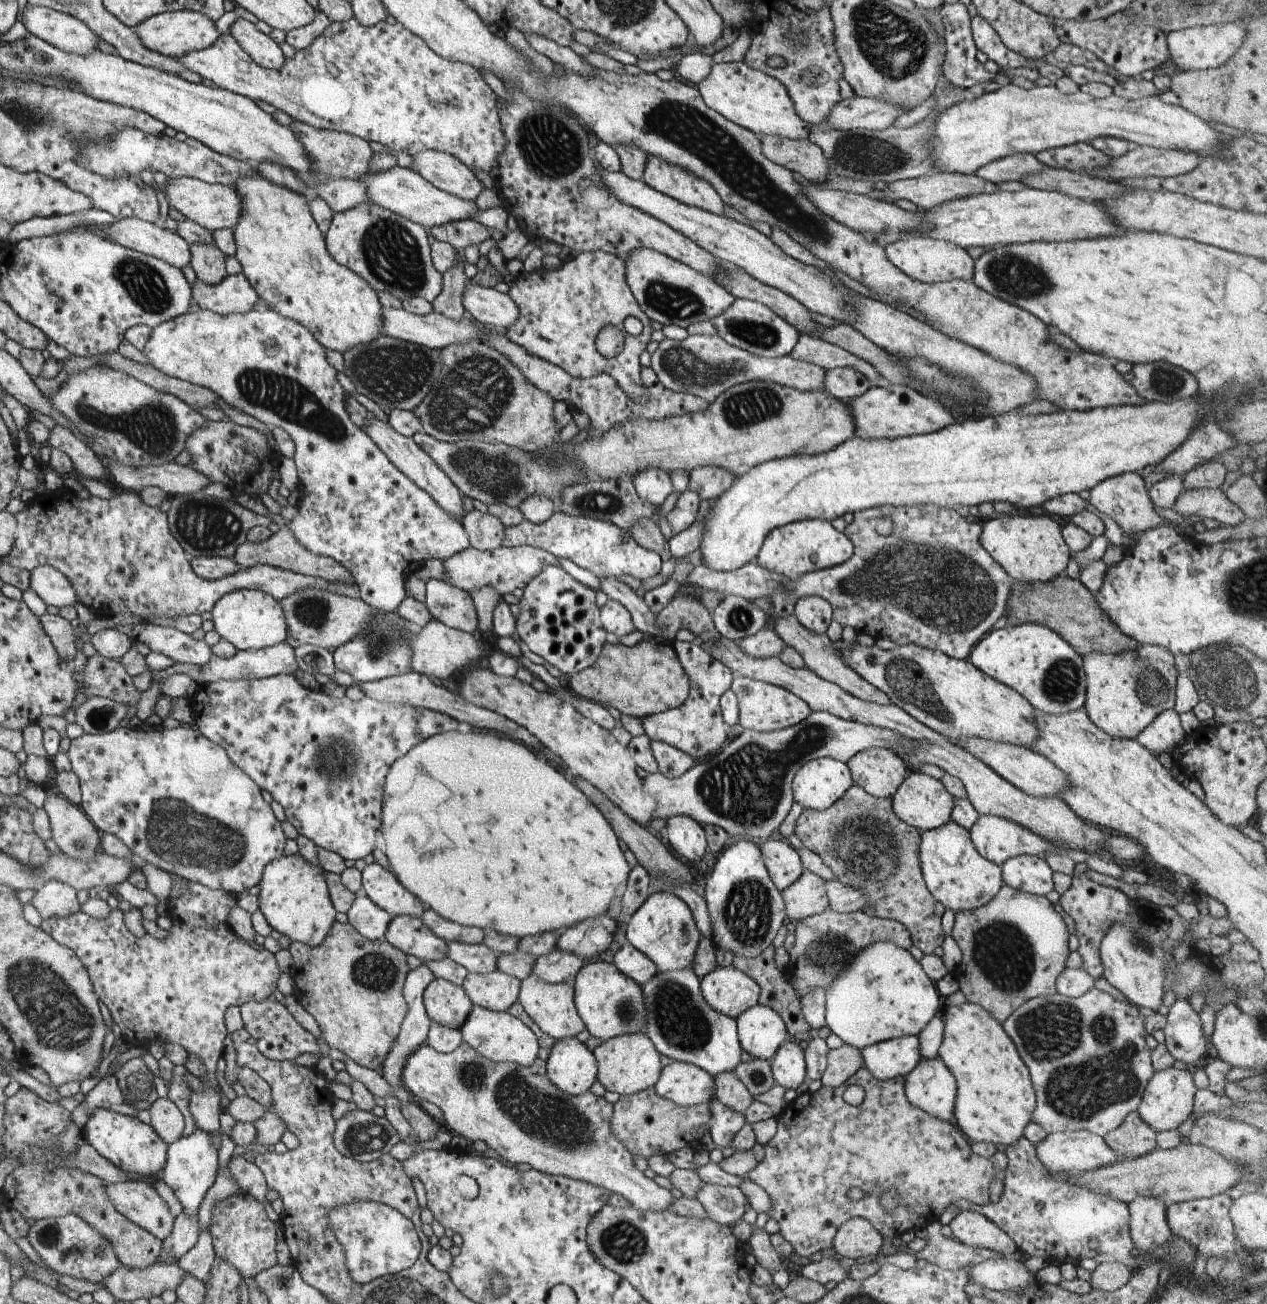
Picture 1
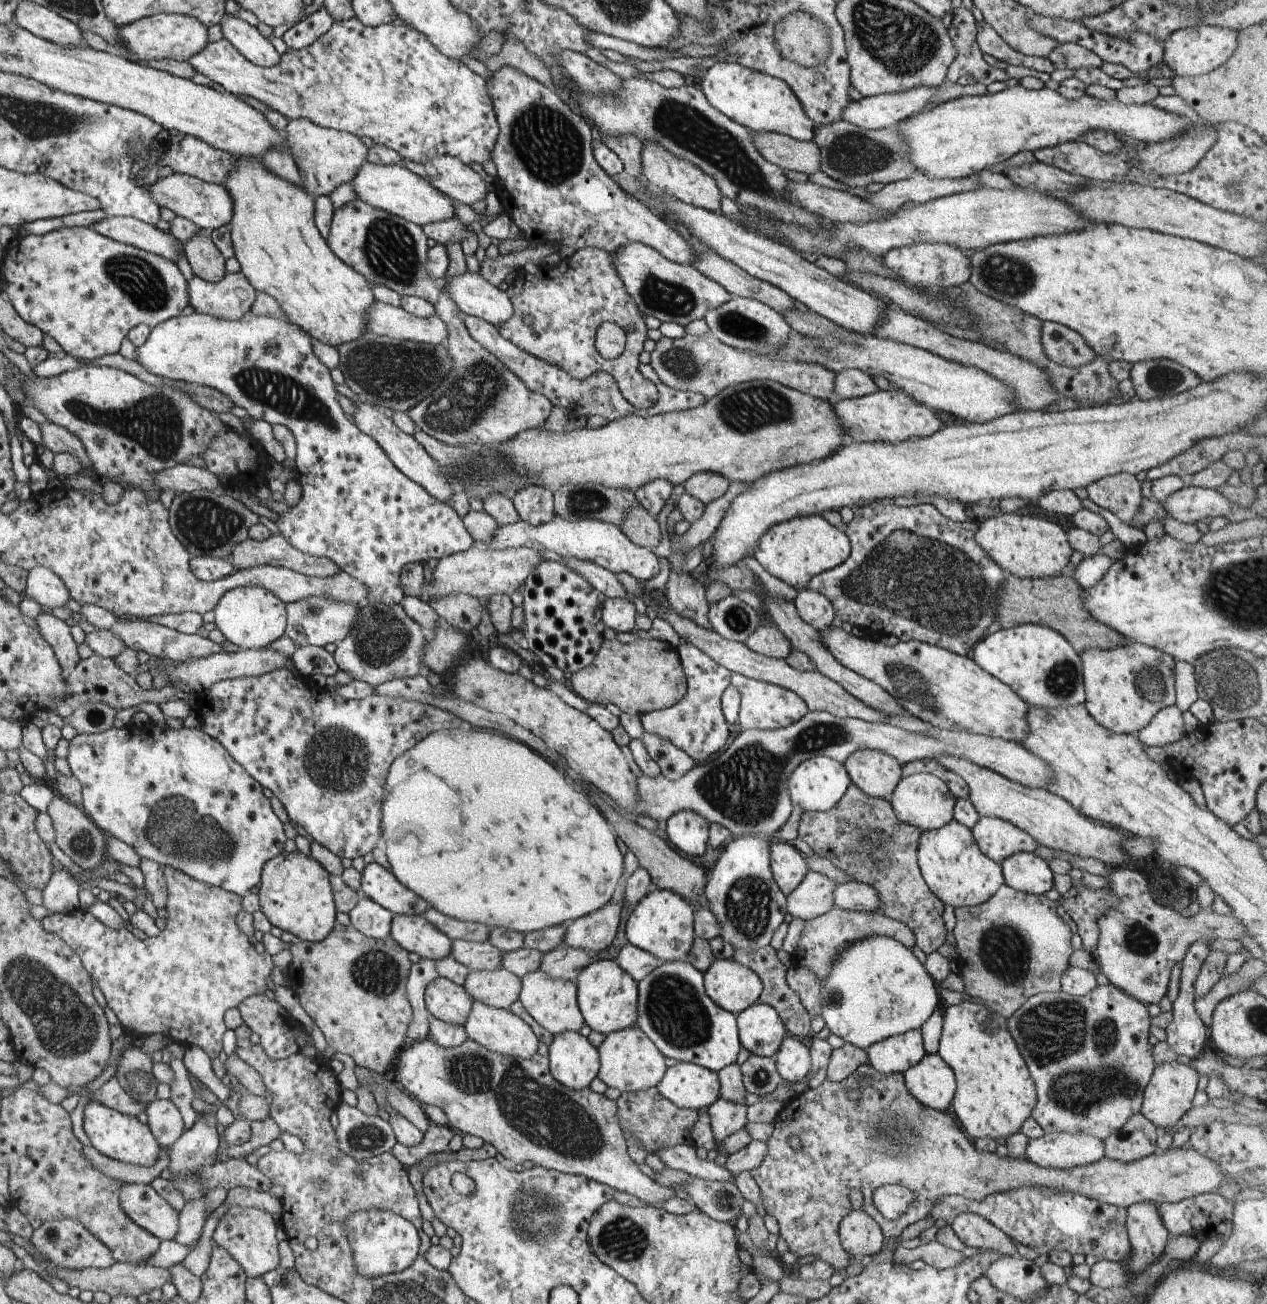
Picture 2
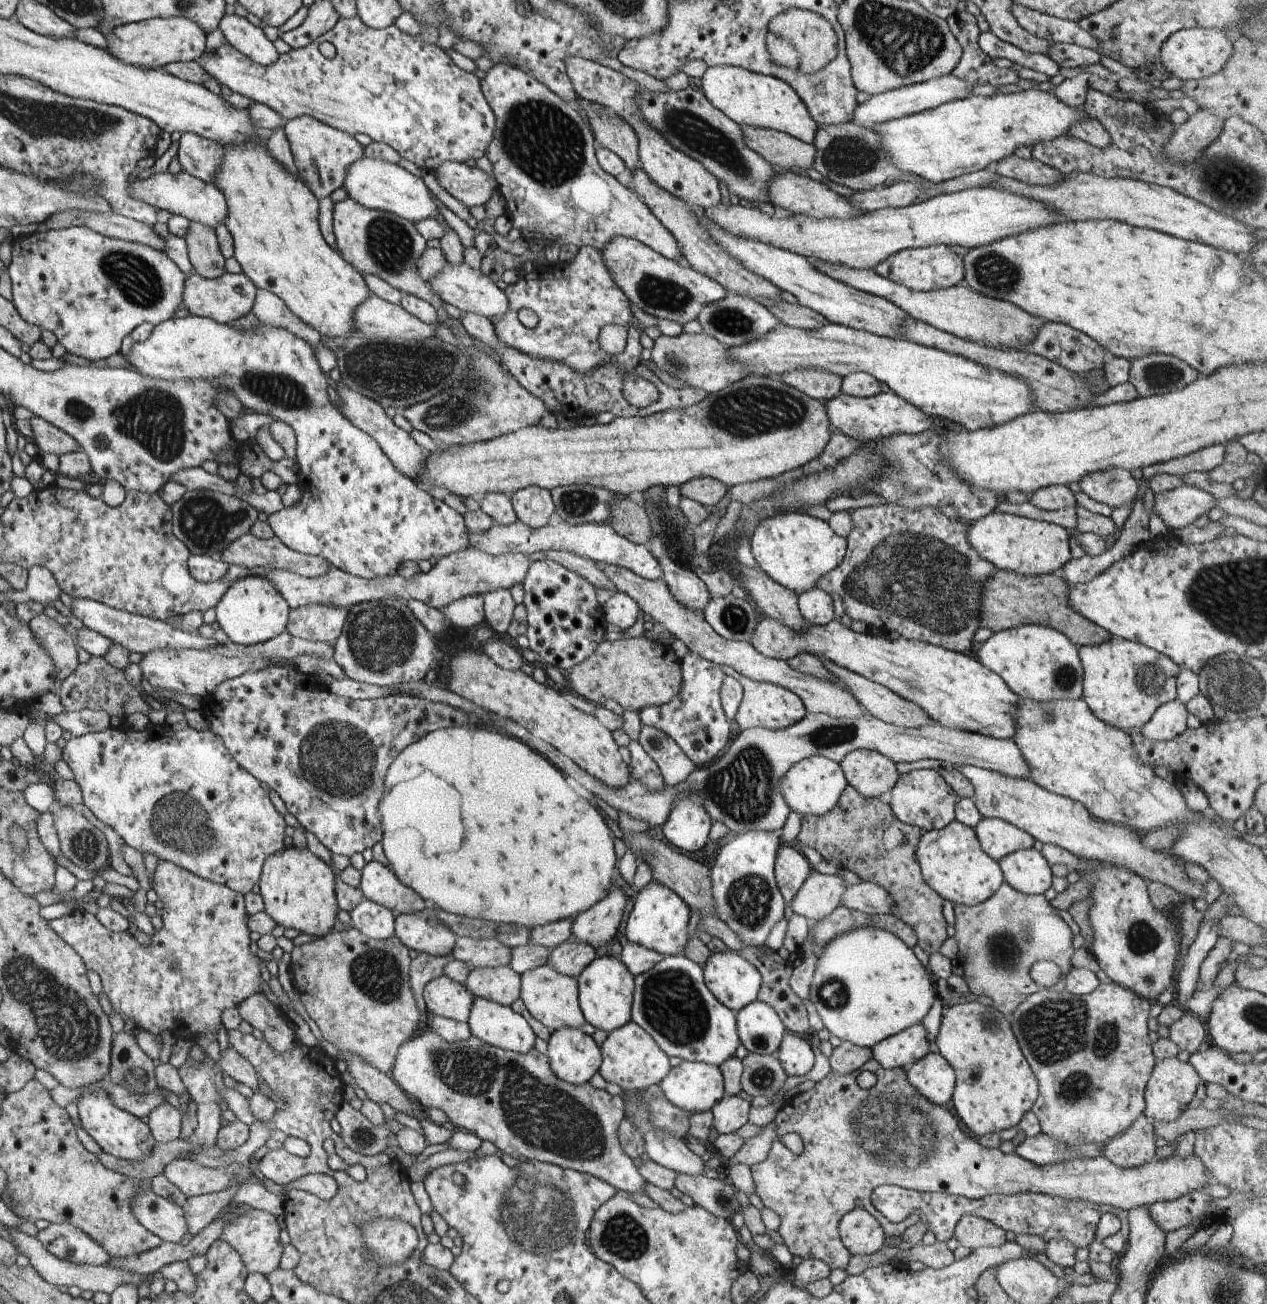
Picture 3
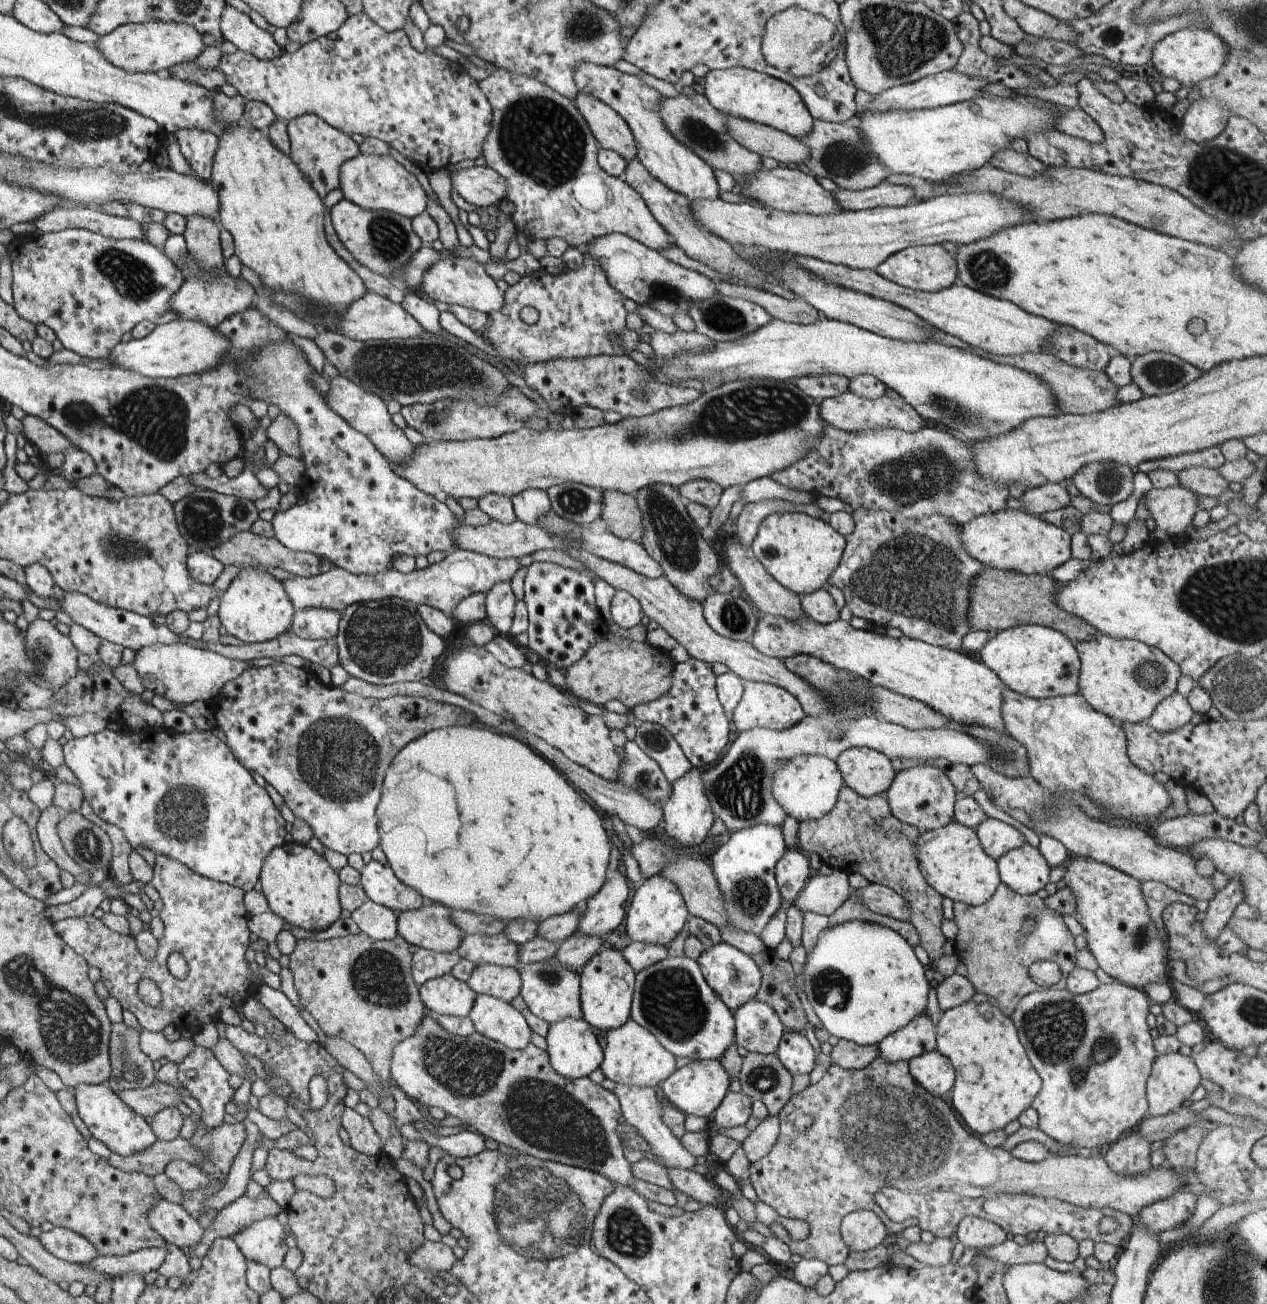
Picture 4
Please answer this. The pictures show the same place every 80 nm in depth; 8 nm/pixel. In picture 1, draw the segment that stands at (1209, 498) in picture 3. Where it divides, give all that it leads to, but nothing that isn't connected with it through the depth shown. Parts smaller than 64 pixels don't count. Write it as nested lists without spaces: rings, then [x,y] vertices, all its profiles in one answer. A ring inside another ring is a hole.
[[[1222,489],[1183,490],[1172,509],[1186,520],[1196,514],[1203,519],[1218,520],[1222,526],[1234,526],[1247,518],[1247,514]]]

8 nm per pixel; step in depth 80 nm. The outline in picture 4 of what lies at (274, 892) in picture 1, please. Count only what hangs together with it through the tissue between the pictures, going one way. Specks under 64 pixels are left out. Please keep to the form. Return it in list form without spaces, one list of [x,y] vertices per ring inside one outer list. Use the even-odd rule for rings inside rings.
[[[294,840],[273,849],[260,874],[269,910],[292,926],[318,932],[332,926],[342,914],[340,879],[322,855],[308,845],[301,845]]]

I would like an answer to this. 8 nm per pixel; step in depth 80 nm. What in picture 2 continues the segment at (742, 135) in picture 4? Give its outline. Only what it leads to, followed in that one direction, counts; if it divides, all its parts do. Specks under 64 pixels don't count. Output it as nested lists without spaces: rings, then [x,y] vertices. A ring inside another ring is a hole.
[[[751,131],[756,150],[781,169],[797,170],[810,175],[820,170],[820,149],[812,141],[799,141],[782,133]]]

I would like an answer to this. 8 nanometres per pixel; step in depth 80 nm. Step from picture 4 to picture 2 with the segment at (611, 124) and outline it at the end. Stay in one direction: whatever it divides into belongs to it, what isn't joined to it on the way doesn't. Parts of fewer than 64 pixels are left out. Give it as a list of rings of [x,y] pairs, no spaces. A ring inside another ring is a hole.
[[[632,133],[614,136],[601,134],[601,136],[602,142],[620,157],[623,162],[623,169],[630,176],[641,178],[643,142]]]

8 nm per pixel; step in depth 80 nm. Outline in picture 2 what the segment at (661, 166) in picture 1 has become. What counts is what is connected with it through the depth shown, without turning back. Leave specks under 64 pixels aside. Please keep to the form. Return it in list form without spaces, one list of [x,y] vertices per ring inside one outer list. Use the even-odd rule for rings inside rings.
[[[644,143],[641,150],[641,178],[653,189],[665,196],[678,199],[683,203],[720,213],[721,190],[714,177],[703,172],[693,162],[676,157],[658,143]]]

